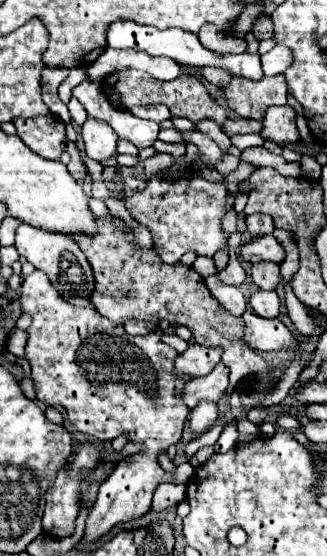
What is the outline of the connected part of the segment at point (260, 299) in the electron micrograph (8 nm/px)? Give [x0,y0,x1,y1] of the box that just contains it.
[251,291,279,319]

